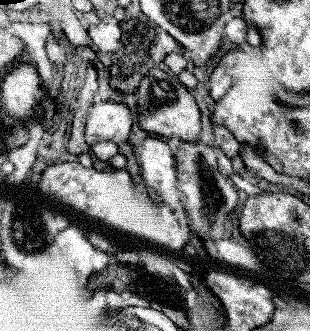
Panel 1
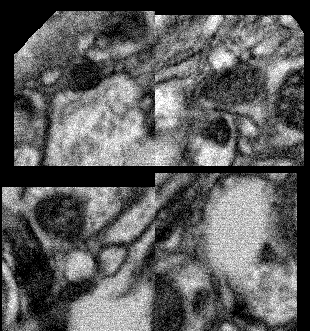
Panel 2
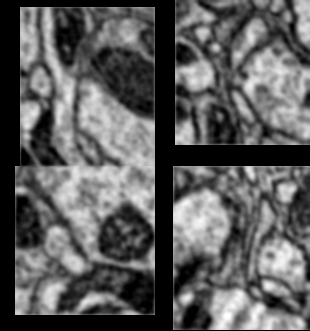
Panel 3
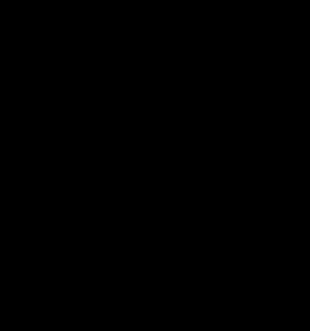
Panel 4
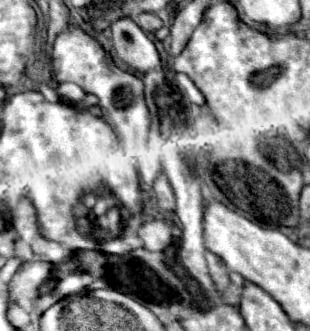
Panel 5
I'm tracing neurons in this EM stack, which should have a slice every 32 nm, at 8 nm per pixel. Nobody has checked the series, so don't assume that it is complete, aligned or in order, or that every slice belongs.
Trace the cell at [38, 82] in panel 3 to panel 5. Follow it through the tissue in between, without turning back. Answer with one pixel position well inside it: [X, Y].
[165, 193]

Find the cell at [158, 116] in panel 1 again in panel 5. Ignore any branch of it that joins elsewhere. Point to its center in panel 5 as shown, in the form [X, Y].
[133, 48]

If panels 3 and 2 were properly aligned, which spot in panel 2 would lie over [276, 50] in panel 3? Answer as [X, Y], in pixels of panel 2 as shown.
[279, 191]

